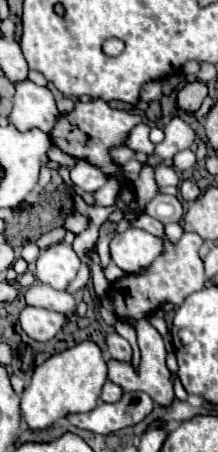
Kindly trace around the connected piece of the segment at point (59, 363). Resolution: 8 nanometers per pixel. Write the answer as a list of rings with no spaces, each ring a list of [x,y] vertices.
[[[81,341],[63,353],[49,357],[35,367],[29,387],[21,395],[21,411],[31,429],[45,429],[69,413],[91,411],[99,403],[101,387],[107,381],[107,361],[95,341]]]

